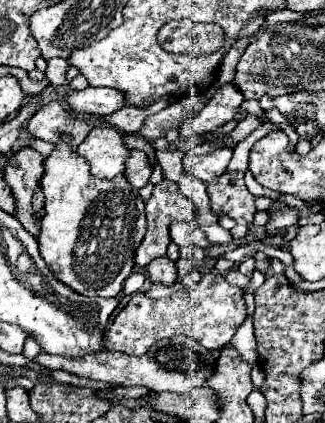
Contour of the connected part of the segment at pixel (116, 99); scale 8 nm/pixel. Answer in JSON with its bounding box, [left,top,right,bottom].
[66,88,126,116]

